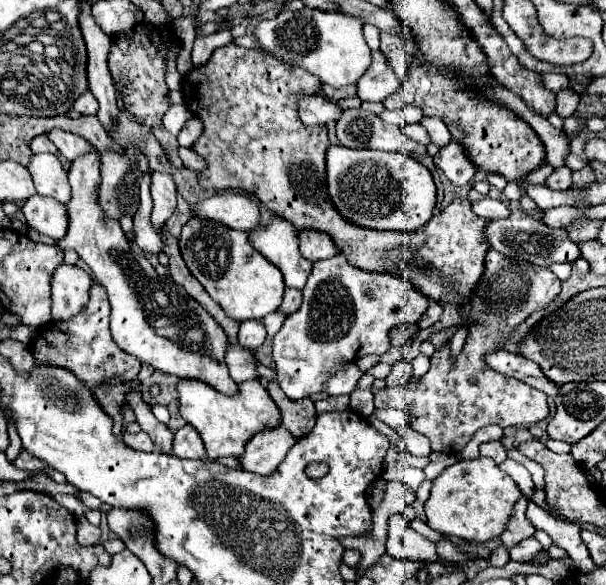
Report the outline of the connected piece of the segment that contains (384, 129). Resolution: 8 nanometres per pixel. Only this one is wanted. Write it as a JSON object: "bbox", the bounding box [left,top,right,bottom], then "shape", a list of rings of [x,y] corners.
{"bbox":[337,110,407,150],"shape":[[[343,110],[343,116],[337,122],[337,136],[347,148],[371,150],[401,150],[407,140],[399,126],[387,124],[365,110]]]}

